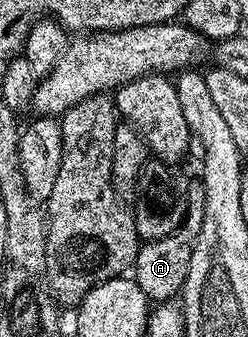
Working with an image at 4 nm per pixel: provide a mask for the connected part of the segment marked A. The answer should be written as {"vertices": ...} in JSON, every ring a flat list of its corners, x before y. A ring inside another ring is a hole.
{"vertices":[[190,183,186,186,186,214,182,225,172,235,164,235,164,239,147,241,139,244,138,254,132,266,132,280,144,291,147,299,154,303,164,303,181,294,182,285,188,275,188,267,194,250,194,240,204,219,204,187,201,183]]}

